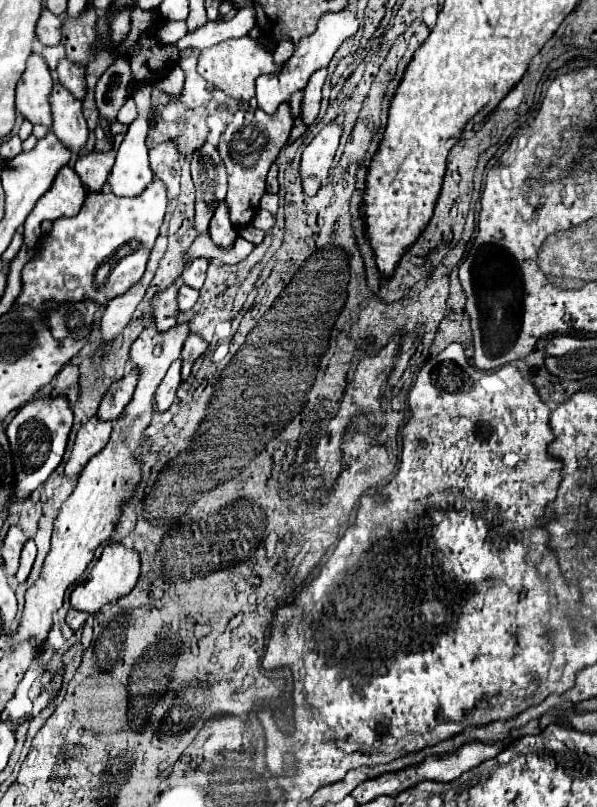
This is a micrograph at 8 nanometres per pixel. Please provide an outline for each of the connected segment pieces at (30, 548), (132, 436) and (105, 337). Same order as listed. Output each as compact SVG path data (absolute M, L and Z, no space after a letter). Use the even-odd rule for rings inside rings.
M30 539L30 541L24 545L24 549L22 549L22 557L20 557L20 569L18 569L18 573L16 573L18 583L24 583L24 581L28 579L30 569L32 569L32 565L34 565L34 559L36 559L36 545L34 545L34 541Z
M154 323L144 327L140 337L134 341L130 349L130 363L134 365L136 371L140 371L140 379L136 383L136 391L128 407L124 409L122 417L114 423L112 437L108 445L94 455L84 471L78 477L78 485L72 491L72 495L66 499L62 505L56 521L54 521L54 531L52 531L52 549L44 561L40 579L26 591L26 605L22 613L20 627L16 635L12 637L12 645L20 645L28 637L36 637L40 647L44 645L48 631L52 627L52 615L62 607L64 595L72 583L86 571L88 563L94 557L94 551L100 543L108 541L114 531L116 531L116 521L122 515L122 507L132 499L138 483L142 481L142 463L136 457L136 451L142 447L144 429L150 425L154 419L156 409L154 409L154 395L156 387L164 379L168 367L172 361L180 357L182 345L188 337L188 325L176 325L164 333L156 331ZM160 345L162 351L160 355L154 355L154 347Z
M158 235L152 251L150 251L150 257L148 257L148 263L146 263L146 271L142 275L142 279L132 285L124 295L118 295L114 297L102 319L100 319L100 335L102 335L102 345L94 351L94 357L92 357L92 363L94 365L100 365L100 361L104 359L104 351L112 345L112 339L116 339L116 335L120 335L120 331L128 325L128 321L132 319L132 313L136 309L136 305L142 301L152 277L154 277L154 271L158 267L158 261L162 259L166 251L166 235Z

